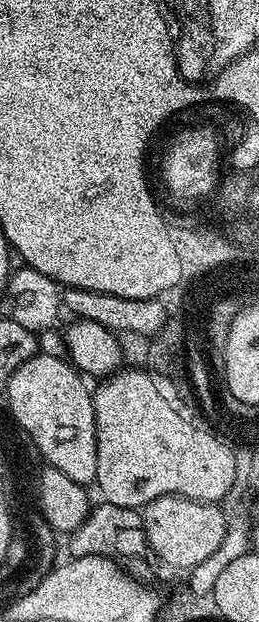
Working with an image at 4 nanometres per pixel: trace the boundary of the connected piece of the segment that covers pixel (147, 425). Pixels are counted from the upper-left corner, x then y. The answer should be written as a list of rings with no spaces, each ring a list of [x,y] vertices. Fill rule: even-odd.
[[[128,368],[115,372],[113,376],[105,377],[99,383],[102,385],[98,389],[95,387],[92,392],[94,398],[94,417],[96,418],[96,488],[102,491],[101,499],[112,503],[113,506],[137,510],[145,508],[146,505],[161,496],[183,496],[189,500],[222,502],[222,499],[229,494],[230,487],[234,484],[234,479],[238,476],[238,464],[234,461],[233,450],[229,448],[231,445],[222,436],[215,435],[208,430],[200,430],[200,426],[185,421],[184,418],[177,414],[176,410],[172,410],[171,406],[168,406],[170,396],[158,389],[159,381],[149,371],[143,370],[141,372],[138,368]]]

